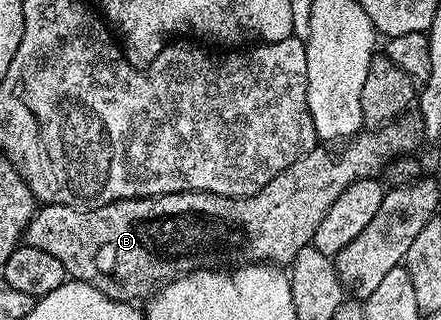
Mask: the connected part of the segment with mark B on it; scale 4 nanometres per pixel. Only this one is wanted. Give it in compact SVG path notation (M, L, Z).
M402 115L388 125L369 127L357 134L344 146L338 157L314 147L304 153L291 167L279 171L267 187L255 191L250 197L224 197L214 193L168 193L162 197L132 197L116 201L98 209L76 209L66 205L42 204L25 228L24 240L47 255L55 255L63 263L66 274L72 280L86 281L91 287L103 291L116 301L130 303L148 299L161 286L177 277L194 273L197 269L240 267L258 263L288 266L312 242L323 215L343 195L353 181L365 177L376 178L395 157L414 152L417 140L422 140L423 130L416 116Z

